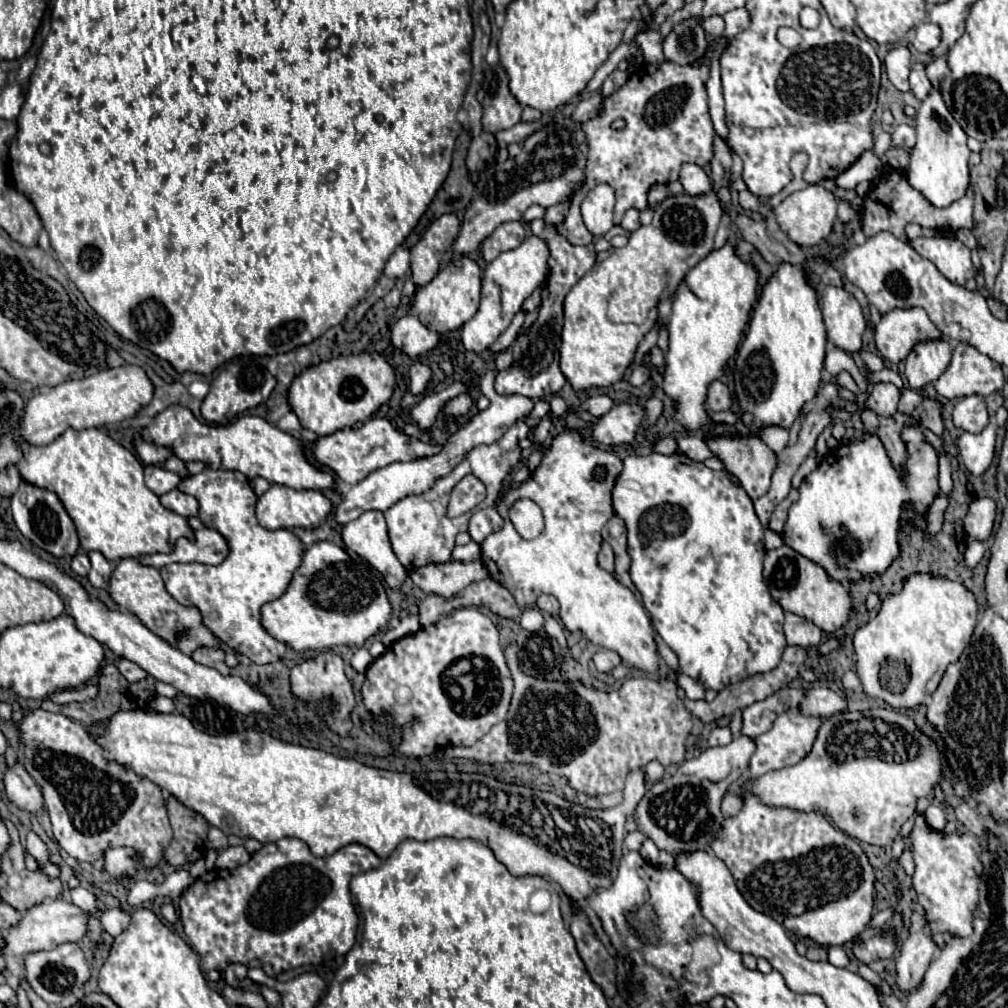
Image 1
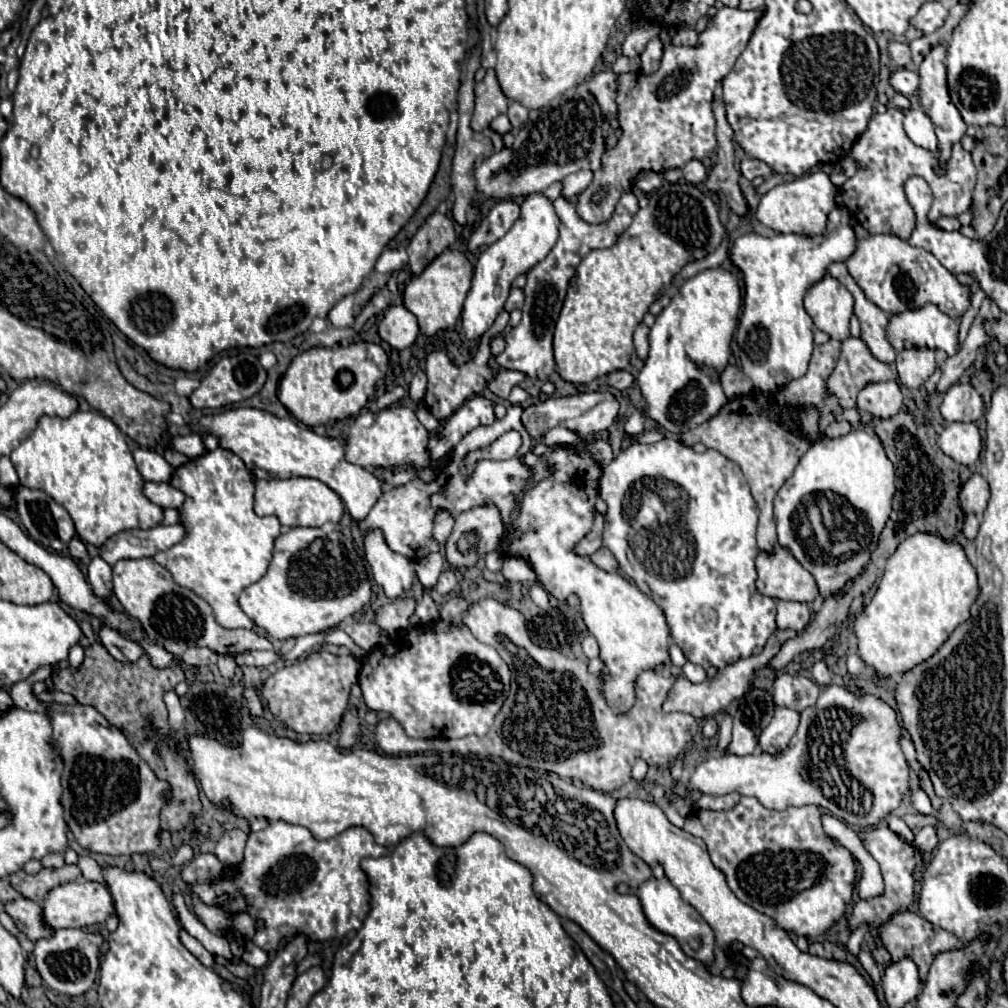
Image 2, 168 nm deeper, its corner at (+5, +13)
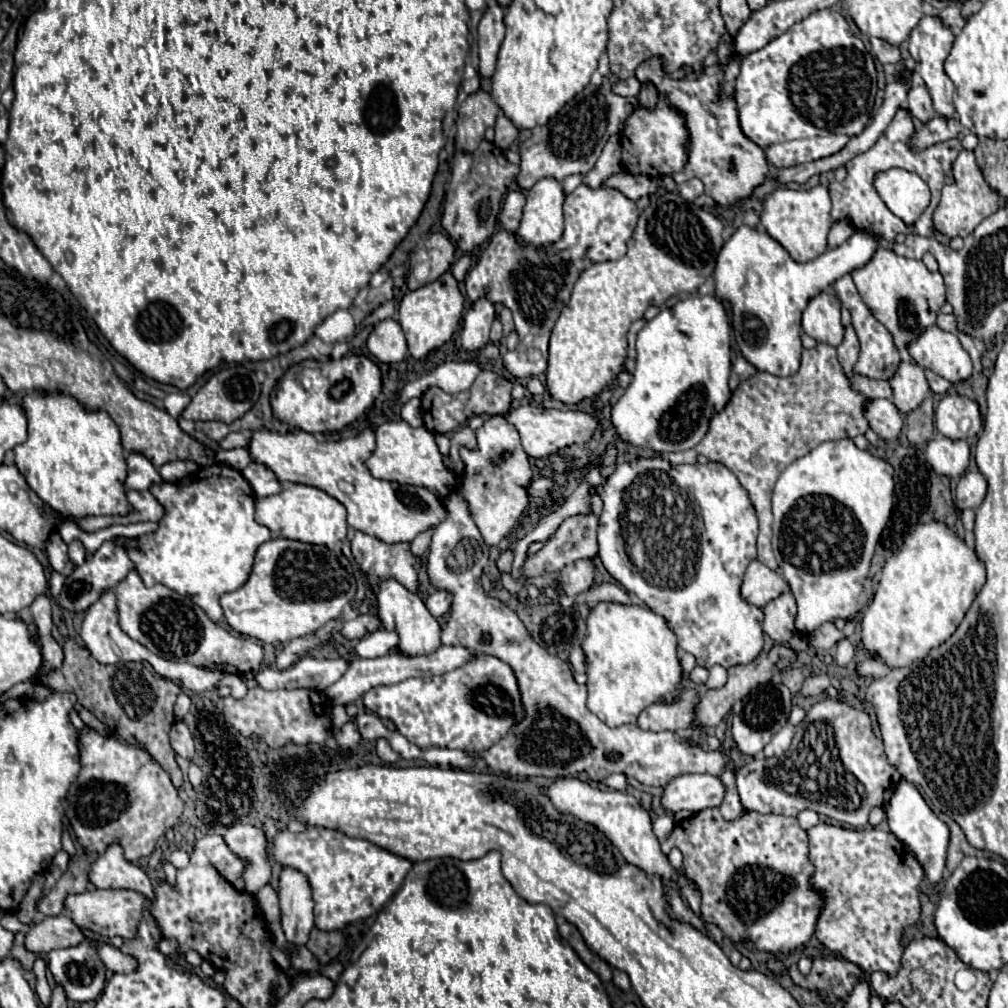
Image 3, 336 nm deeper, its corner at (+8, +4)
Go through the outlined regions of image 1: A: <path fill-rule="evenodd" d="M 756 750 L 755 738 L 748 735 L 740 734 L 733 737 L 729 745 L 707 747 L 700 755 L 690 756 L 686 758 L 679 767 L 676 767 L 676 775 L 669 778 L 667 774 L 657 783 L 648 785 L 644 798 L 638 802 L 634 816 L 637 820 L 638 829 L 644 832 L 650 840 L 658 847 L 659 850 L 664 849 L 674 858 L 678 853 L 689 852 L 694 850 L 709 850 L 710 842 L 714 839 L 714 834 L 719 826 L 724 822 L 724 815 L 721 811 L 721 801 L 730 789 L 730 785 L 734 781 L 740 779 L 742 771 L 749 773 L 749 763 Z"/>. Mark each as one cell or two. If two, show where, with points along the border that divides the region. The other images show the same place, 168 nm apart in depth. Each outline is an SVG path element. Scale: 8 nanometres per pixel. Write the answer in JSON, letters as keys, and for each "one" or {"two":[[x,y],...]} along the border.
{"A":"one"}

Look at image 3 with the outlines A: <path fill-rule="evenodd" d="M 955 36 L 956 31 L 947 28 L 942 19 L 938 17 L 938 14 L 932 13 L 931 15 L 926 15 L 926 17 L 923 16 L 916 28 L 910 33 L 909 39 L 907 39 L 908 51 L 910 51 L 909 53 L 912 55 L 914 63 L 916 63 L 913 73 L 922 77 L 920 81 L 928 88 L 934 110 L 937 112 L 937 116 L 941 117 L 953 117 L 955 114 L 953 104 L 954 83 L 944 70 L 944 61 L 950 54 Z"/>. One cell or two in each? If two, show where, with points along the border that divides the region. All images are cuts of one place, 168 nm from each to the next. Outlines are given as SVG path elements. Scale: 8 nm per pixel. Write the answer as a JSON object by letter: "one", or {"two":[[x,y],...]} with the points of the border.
{"A":"one"}

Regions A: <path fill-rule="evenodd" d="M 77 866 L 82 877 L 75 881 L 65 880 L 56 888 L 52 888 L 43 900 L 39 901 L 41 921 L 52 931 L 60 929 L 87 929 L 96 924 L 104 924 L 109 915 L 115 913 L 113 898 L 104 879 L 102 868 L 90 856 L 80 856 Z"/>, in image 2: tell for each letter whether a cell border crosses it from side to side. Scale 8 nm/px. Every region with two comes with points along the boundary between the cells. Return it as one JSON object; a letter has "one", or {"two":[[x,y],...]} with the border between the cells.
{"A":{"two":[[81,878],[102,883],[107,888]]}}

